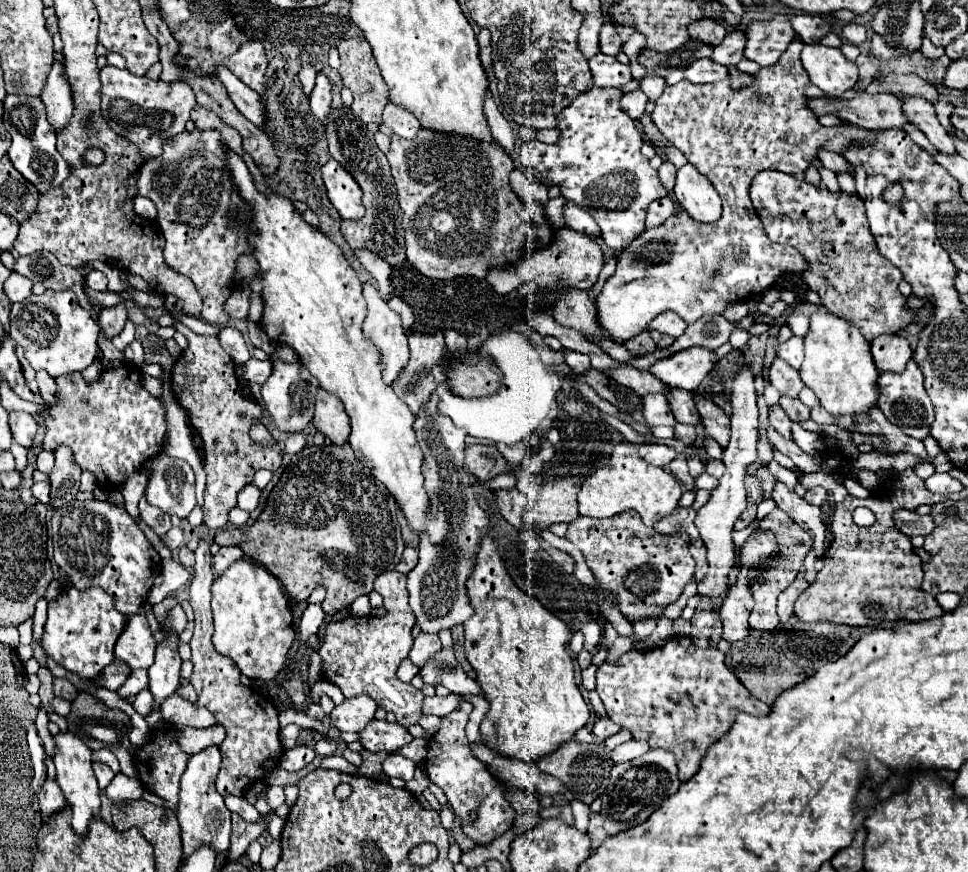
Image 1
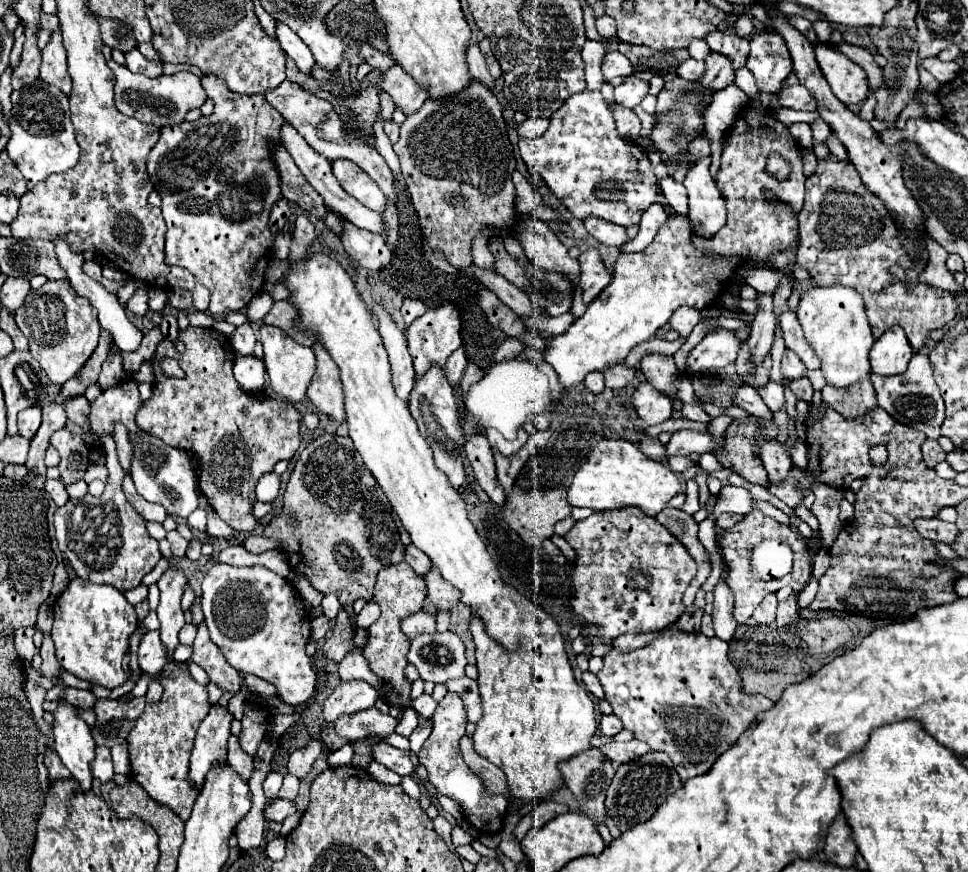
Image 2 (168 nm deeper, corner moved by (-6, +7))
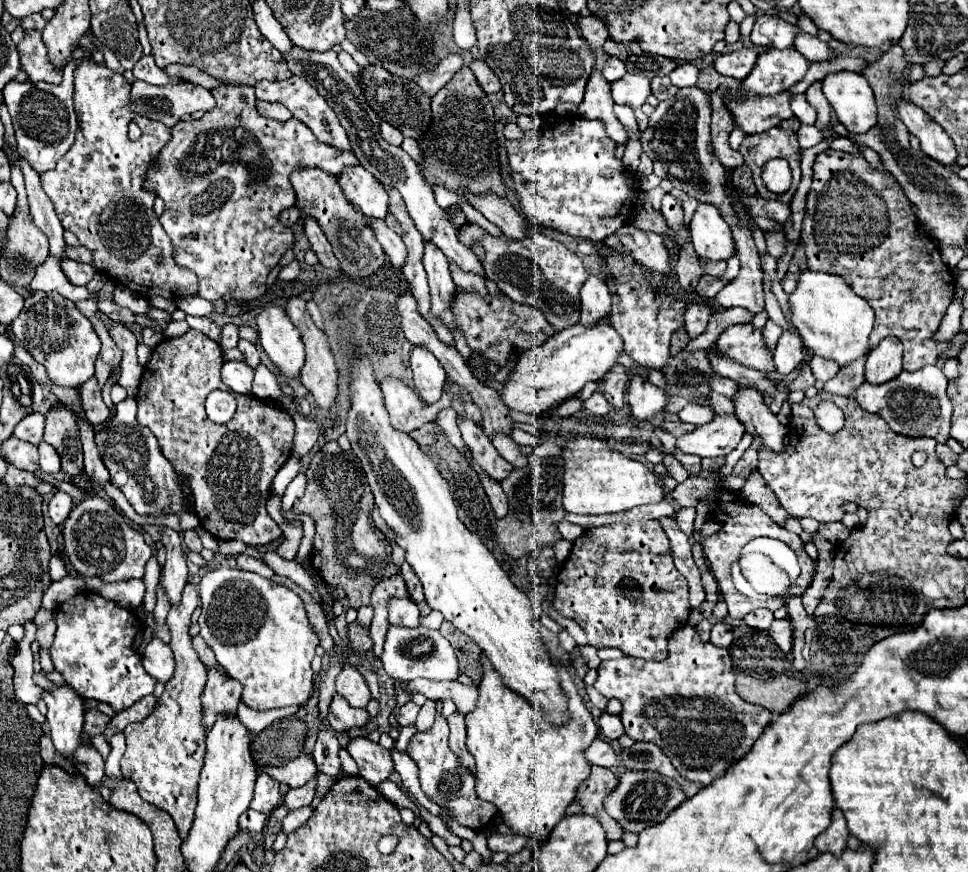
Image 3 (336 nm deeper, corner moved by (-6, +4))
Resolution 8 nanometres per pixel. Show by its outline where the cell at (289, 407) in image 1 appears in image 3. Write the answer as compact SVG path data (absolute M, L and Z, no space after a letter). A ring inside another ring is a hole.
M266 307L256 317L256 323L258 323L258 331L260 331L260 345L266 351L268 359L276 365L278 373L282 377L286 377L288 381L300 377L300 369L304 367L304 343L300 339L298 329L292 325L290 317L286 315L286 311L280 307Z

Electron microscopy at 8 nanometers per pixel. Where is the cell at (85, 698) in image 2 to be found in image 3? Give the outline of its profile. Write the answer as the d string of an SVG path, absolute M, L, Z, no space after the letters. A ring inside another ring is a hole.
M88 709L84 713L84 733L86 735L100 735L100 733L104 733L108 721L110 721L110 717L100 713L98 709Z

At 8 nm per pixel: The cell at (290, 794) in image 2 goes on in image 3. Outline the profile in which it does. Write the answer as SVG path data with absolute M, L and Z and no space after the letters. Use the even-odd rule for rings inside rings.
M248 809L244 817L240 817L240 829L250 833L260 833L266 825L267 816L263 813Z

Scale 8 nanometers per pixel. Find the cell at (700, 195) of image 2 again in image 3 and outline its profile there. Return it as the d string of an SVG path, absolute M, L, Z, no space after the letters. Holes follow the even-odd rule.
M698 203L690 221L690 237L698 257L726 261L734 253L728 223L714 205Z

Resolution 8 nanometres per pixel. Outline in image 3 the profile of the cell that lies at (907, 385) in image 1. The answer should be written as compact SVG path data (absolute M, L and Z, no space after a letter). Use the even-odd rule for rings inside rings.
M926 365L918 371L902 371L896 379L884 385L862 383L856 391L856 401L862 409L878 413L896 433L908 437L932 437L938 443L950 439L952 403L946 397L948 379L936 365Z

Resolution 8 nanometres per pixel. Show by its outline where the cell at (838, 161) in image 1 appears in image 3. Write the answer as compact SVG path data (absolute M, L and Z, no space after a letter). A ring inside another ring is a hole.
M794 95L794 97L792 97L792 111L794 111L794 115L796 115L802 123L814 125L814 121L816 121L816 111L810 107L810 103L806 101L804 95Z

